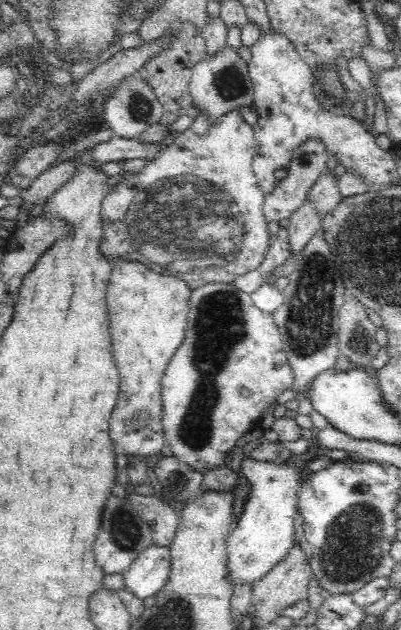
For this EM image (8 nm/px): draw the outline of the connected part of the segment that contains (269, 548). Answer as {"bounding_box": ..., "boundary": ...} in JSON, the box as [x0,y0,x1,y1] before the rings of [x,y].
{"bounding_box":[226,455,302,590],"boundary":[[[242,455],[242,474],[252,484],[250,498],[246,502],[244,512],[240,516],[234,528],[230,531],[226,540],[226,557],[228,581],[232,582],[231,590],[243,585],[244,583],[252,586],[256,581],[262,580],[267,573],[274,568],[282,557],[288,554],[288,551],[294,545],[294,514],[296,514],[296,494],[300,490],[300,478],[302,474],[290,466],[290,464],[279,464],[279,462],[256,462],[251,456]]]}

